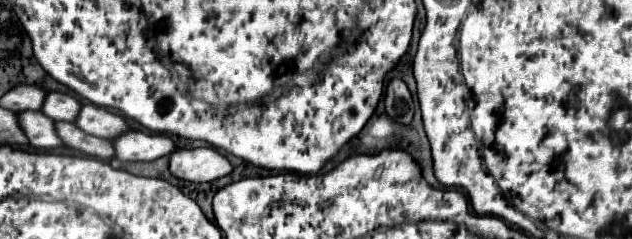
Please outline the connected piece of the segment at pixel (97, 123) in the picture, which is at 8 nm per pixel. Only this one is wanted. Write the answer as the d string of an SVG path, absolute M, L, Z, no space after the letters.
M85 103L79 109L79 115L75 119L75 125L83 129L89 135L101 137L101 139L115 139L119 133L129 129L125 119L113 111L107 111L103 107Z

